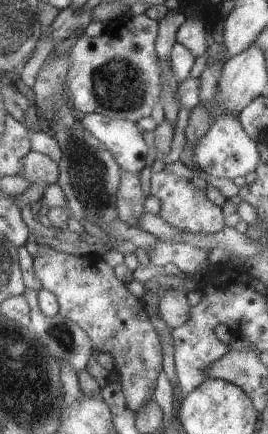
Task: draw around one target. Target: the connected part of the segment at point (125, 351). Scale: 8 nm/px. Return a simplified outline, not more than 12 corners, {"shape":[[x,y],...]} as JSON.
{"shape":[[40,246],[33,269],[126,406],[153,396],[160,341],[109,260]]}

